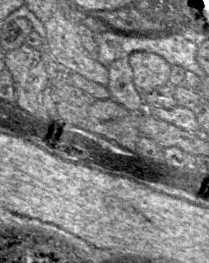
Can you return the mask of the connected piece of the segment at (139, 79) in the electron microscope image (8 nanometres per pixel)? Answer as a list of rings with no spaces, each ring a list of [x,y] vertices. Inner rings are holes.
[[[134,52],[128,60],[133,72],[133,83],[142,97],[169,84],[172,66],[160,55],[152,52]]]

